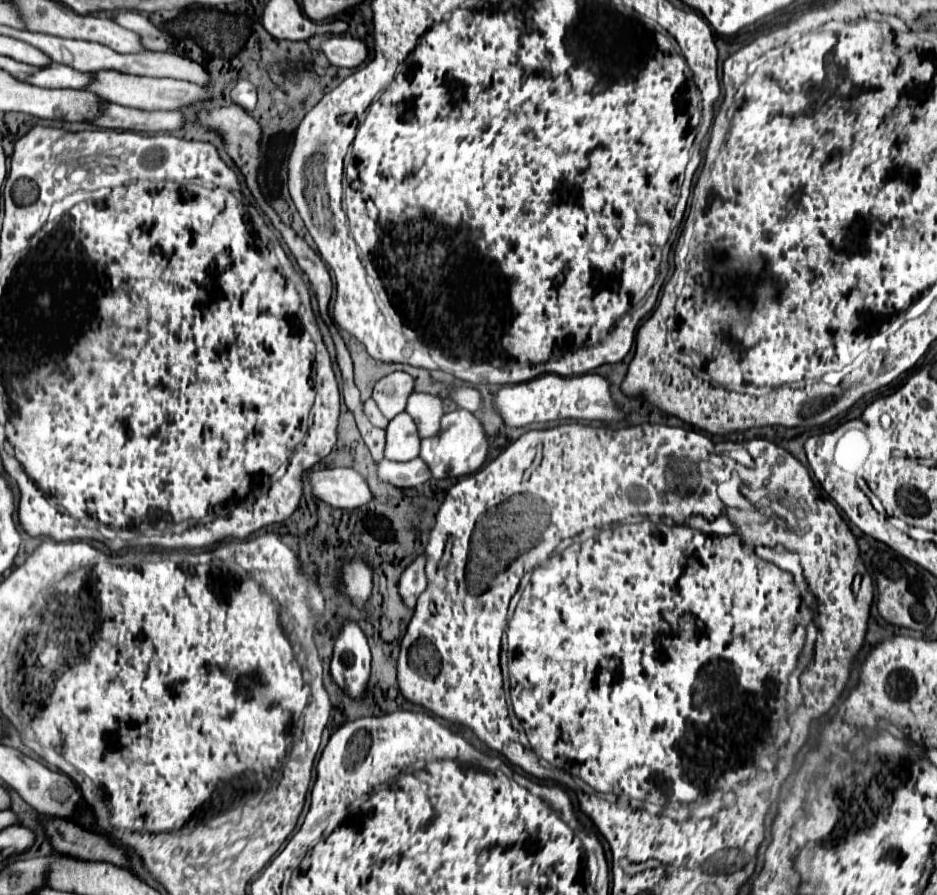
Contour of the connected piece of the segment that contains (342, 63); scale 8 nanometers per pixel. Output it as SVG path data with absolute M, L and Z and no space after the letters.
M350 35L326 37L322 43L322 49L328 61L336 67L358 67L368 57L366 43Z

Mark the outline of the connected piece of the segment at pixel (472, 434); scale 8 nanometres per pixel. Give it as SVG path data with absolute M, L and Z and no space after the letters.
M458 409L454 413L444 415L440 435L422 439L420 457L428 463L434 479L446 479L446 477L462 477L462 475L476 473L484 465L488 457L488 449L490 449L488 435L482 423L466 409Z

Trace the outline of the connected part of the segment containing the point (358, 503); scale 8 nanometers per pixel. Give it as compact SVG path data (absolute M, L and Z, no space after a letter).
M322 469L310 473L310 483L314 495L332 507L356 509L372 501L372 491L356 469Z

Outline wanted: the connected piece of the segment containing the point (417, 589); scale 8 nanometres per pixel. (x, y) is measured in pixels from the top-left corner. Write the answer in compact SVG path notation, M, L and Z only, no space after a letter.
M418 555L416 561L404 571L404 575L402 575L402 579L400 579L398 591L400 591L404 603L406 603L410 609L414 609L418 595L420 595L420 593L426 589L426 585L428 585L424 567L426 567L426 555Z

